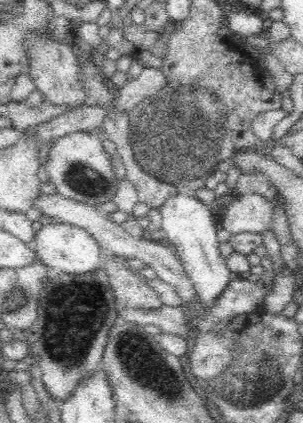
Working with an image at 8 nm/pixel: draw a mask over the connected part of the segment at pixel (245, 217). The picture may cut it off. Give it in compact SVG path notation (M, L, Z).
M243 195L227 207L221 227L229 229L233 235L247 231L263 239L267 231L273 231L273 211L275 203L265 201L261 195Z

